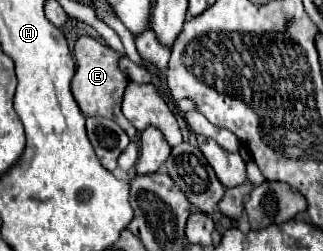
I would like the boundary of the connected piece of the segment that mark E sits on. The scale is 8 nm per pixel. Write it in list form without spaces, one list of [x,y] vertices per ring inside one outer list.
[[[81,36],[77,40],[73,56],[75,56],[77,70],[75,70],[75,76],[71,80],[71,92],[73,92],[81,112],[85,116],[113,118],[127,132],[129,138],[135,138],[135,134],[137,134],[135,126],[121,114],[121,98],[123,98],[123,92],[129,84],[129,78],[119,68],[121,56],[115,50],[111,50],[107,44],[103,44],[101,40],[95,40],[89,36]]]

